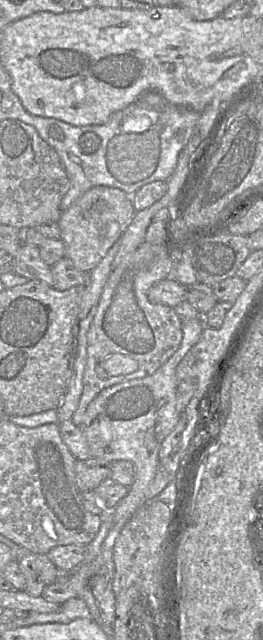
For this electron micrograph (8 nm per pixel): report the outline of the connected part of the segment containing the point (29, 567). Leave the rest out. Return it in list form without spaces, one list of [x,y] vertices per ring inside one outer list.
[[[22,550],[21,557],[16,560],[26,579],[24,591],[33,597],[41,596],[44,588],[60,577],[61,571],[50,561],[47,554]]]

